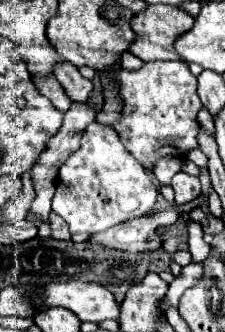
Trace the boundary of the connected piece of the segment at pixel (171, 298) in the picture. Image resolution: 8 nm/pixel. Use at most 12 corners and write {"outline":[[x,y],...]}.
{"outline":[[204,263],[182,267],[160,303],[162,315],[178,307],[184,291],[204,275]]}

